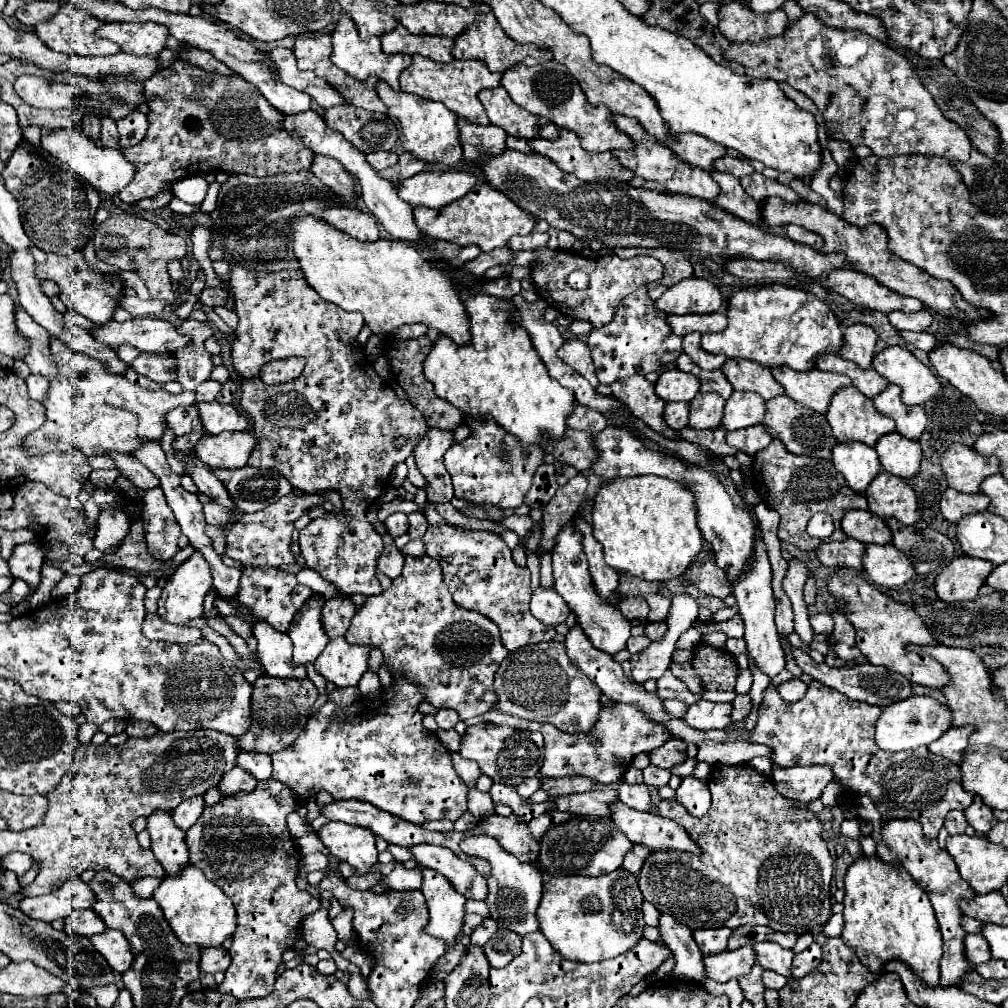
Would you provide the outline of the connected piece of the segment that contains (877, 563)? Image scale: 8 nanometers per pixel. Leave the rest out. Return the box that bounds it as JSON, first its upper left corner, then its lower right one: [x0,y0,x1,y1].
[864,543,916,589]

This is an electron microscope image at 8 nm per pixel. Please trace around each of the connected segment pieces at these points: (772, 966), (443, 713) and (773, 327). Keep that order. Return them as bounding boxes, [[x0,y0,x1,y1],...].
[[754,941,794,979],[436,709,460,729],[702,285,844,371]]

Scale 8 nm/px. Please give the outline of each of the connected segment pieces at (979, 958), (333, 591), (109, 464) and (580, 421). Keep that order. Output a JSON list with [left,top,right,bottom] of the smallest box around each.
[[964,933,992,965],[296,569,342,599],[88,455,114,469],[568,405,608,435]]

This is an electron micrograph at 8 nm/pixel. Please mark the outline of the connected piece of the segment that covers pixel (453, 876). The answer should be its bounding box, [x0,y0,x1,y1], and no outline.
[410,845,488,901]

